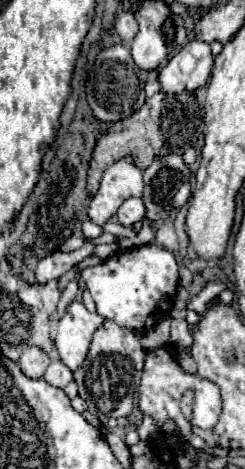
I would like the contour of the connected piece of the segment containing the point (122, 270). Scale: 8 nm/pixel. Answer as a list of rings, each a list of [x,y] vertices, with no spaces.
[[[152,242],[132,252],[120,252],[98,266],[86,268],[80,276],[90,290],[100,316],[114,320],[118,326],[140,332],[152,328],[152,324],[172,308],[178,286],[178,264],[172,252]]]

